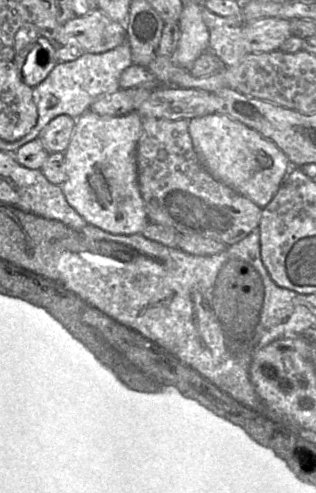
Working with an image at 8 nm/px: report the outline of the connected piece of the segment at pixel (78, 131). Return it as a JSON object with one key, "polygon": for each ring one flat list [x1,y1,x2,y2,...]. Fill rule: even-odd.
{"polygon":[[88,110,76,119,74,132,64,152,65,179,60,187,67,202,88,224,109,233,142,234,149,222,138,186,136,162,143,120,137,112,123,116,101,116]]}

